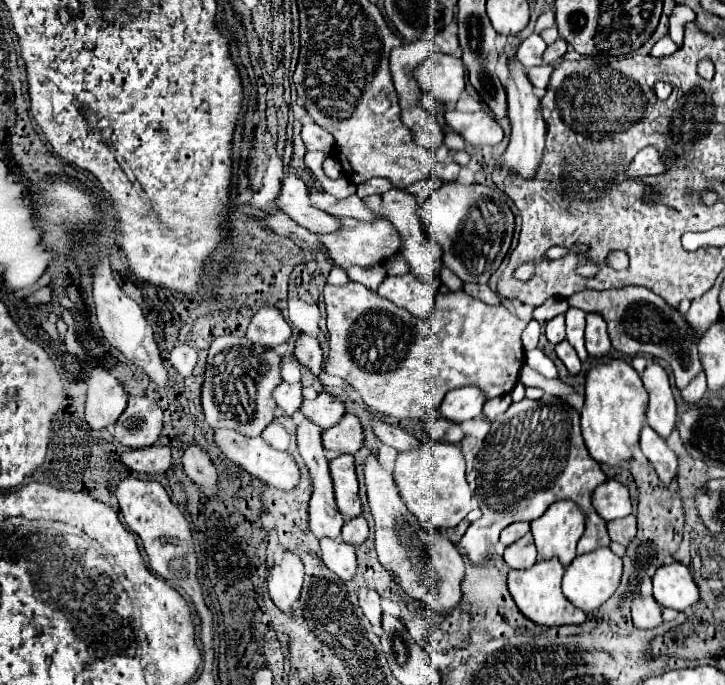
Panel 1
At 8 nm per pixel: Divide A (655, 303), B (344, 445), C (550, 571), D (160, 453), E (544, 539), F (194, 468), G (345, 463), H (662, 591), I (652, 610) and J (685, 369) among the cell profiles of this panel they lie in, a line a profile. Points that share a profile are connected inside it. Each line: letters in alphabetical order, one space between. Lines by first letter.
A J
B
C
D
E
F
G
H
I

